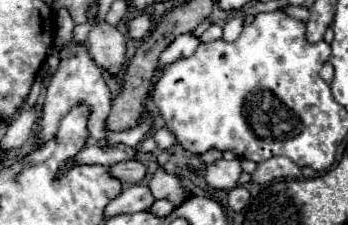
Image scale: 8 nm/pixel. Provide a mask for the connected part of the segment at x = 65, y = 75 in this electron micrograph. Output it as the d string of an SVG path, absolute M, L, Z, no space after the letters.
M70 41L68 45L62 45L60 49L60 65L56 69L56 73L50 79L50 85L46 89L46 103L44 103L44 111L42 111L42 119L40 119L40 129L38 131L38 143L48 141L54 137L56 129L58 129L58 121L78 103L86 103L92 107L92 115L90 115L90 123L88 123L88 131L90 137L94 137L96 141L106 139L110 145L130 145L130 147L138 147L140 141L144 139L144 135L138 133L130 133L128 131L110 131L106 129L106 117L110 115L110 105L112 105L112 95L110 89L102 77L102 71L96 67L96 63L92 61L90 53L88 53L88 45L86 43L74 43Z

